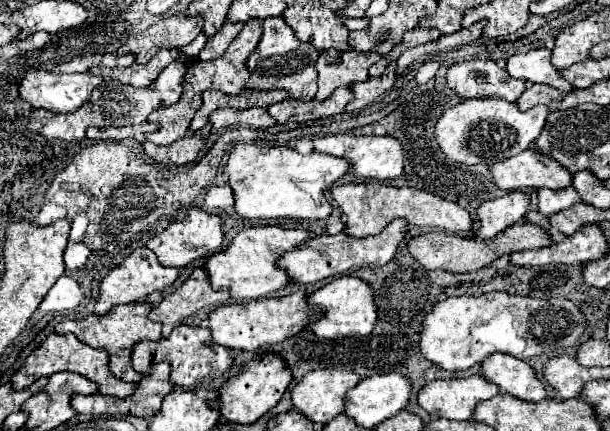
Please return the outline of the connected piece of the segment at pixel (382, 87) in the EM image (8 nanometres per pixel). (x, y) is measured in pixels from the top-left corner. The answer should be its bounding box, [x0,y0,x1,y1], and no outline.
[347,64,395,112]

